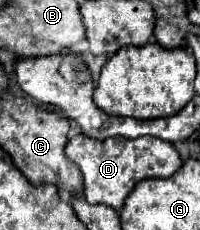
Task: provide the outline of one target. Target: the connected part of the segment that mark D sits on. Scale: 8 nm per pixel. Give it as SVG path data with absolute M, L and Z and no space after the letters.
M78 134L68 140L66 144L66 156L78 164L82 176L84 176L84 196L90 204L106 204L114 210L120 210L124 204L124 198L130 194L136 182L144 178L166 178L172 176L180 166L180 154L176 148L160 138L142 136L136 140L128 138L106 138L106 140L94 140L84 134Z

